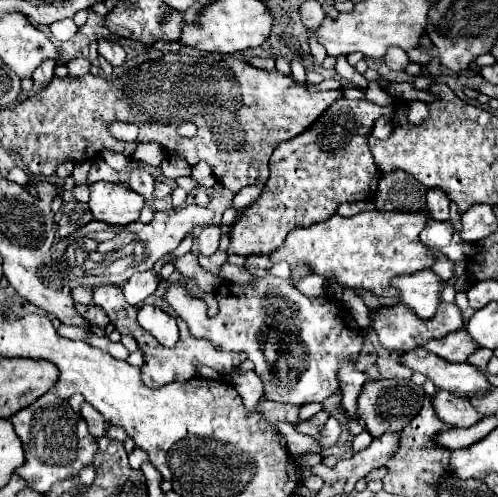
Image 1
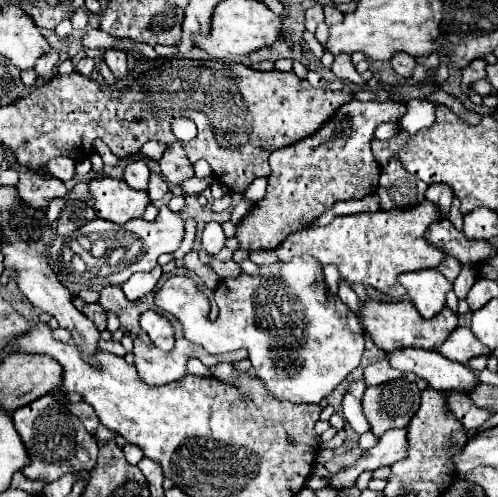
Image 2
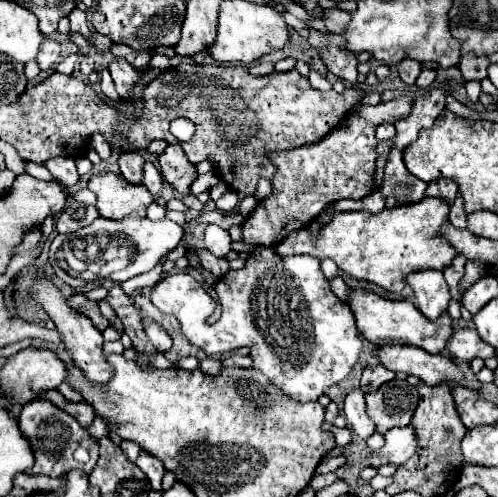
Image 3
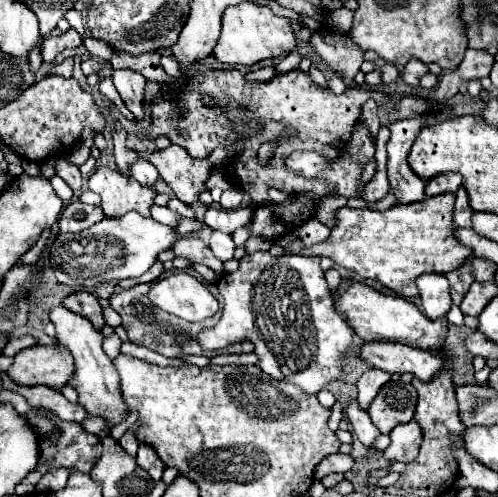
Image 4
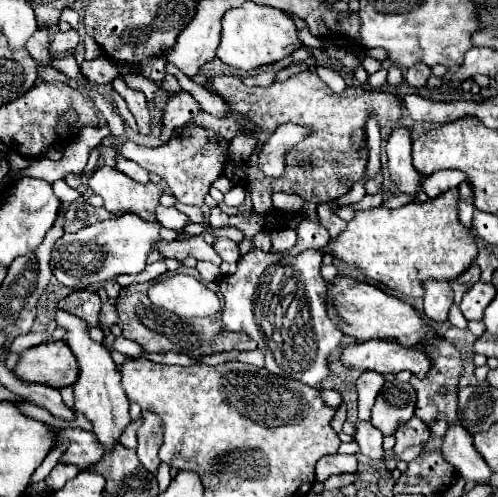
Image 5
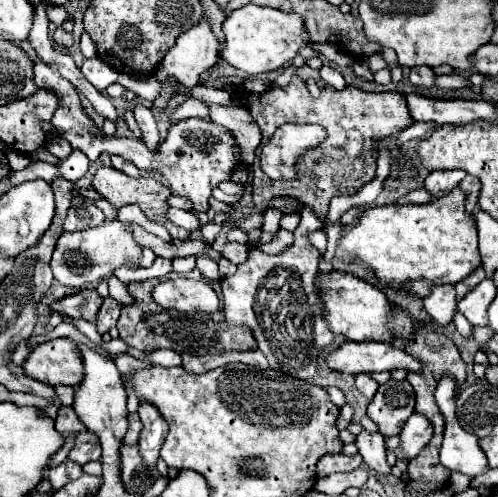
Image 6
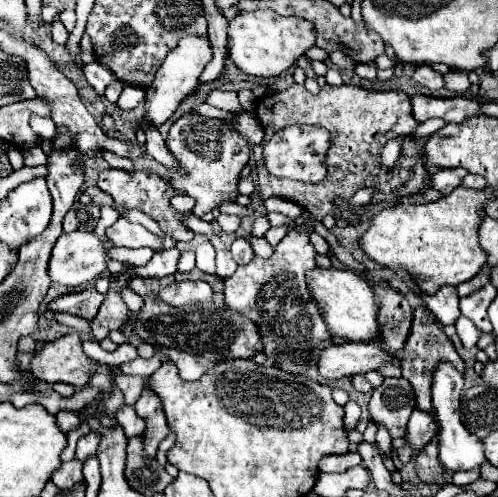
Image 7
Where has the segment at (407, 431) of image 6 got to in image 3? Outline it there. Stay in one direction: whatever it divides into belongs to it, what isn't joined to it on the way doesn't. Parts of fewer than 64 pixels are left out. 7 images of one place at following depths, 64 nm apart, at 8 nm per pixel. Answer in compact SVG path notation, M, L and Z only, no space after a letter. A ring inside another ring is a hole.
M412 426L404 428L392 428L386 432L386 446L378 450L370 458L370 466L382 466L382 464L404 464L408 458L412 458L416 452L416 434Z

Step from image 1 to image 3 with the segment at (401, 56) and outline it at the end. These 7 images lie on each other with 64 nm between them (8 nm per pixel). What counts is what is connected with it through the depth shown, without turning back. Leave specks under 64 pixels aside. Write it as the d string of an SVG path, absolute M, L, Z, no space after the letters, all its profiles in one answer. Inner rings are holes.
M406 58L406 60L402 60L402 62L398 64L398 74L400 74L402 82L408 84L408 86L412 86L412 84L416 82L420 70L422 70L422 64L416 62L416 60L410 60L410 58Z

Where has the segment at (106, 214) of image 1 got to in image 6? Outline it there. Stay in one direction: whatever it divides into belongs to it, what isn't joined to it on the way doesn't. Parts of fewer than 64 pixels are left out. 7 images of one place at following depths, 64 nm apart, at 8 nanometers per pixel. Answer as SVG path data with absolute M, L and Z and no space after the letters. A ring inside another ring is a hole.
M100 168L94 176L94 188L100 192L114 208L122 208L126 204L136 204L142 208L142 212L158 222L166 224L168 222L168 198L170 198L170 188L164 186L160 180L152 176L140 176L140 178L130 178L120 170L114 168Z

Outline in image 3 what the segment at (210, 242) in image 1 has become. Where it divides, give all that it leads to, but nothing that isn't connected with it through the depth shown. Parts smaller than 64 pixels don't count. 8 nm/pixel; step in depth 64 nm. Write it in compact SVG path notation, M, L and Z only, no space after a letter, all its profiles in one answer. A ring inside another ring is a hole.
M208 226L206 234L204 234L204 246L218 258L226 258L226 254L232 250L232 240L230 234L226 230L222 230L220 226Z

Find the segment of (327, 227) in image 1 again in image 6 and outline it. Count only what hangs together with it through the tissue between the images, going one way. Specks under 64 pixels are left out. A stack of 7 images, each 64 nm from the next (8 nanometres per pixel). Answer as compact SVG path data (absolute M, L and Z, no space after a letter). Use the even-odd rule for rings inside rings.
M454 188L450 194L428 204L376 206L362 214L356 228L342 236L340 246L366 262L380 282L394 288L408 286L420 298L428 296L432 286L458 284L480 266L476 244L476 220L466 214L466 194Z

